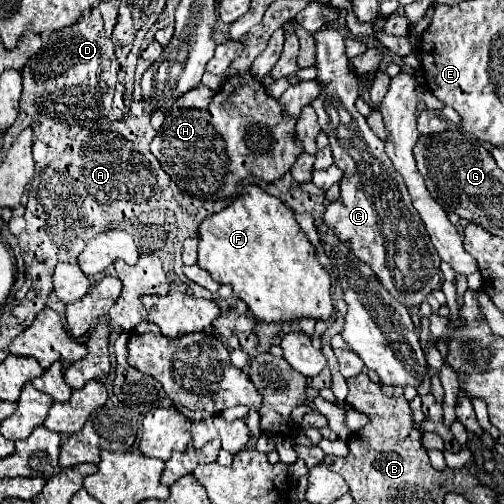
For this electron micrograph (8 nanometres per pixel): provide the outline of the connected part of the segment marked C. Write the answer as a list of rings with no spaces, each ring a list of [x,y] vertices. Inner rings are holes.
[[[325,24],[313,34],[313,38],[317,48],[315,80],[319,82],[321,92],[311,106],[319,118],[321,130],[331,142],[337,168],[345,172],[343,180],[339,182],[341,198],[327,206],[325,222],[343,242],[349,244],[357,258],[373,268],[381,284],[401,304],[407,308],[419,306],[441,282],[439,254],[435,254],[435,260],[431,260],[429,250],[435,252],[435,248],[431,246],[421,216],[409,212],[413,204],[401,174],[387,158],[385,144],[373,134],[365,118],[355,110],[355,100],[361,94],[361,86],[349,66],[341,30],[333,24]]]

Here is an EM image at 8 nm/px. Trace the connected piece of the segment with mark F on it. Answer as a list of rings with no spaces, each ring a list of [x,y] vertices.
[[[249,184],[231,206],[205,218],[199,226],[199,234],[199,266],[209,270],[215,282],[233,286],[235,296],[247,304],[255,320],[267,324],[291,324],[301,318],[329,320],[333,316],[331,278],[315,260],[315,248],[297,224],[293,210],[289,210],[279,198],[263,192],[255,184]]]

